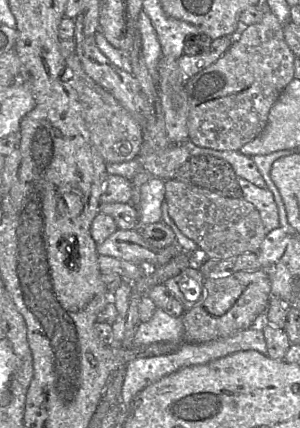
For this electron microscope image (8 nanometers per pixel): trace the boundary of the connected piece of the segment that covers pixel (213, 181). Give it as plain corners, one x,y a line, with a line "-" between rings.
211,155
190,156
177,169
174,179
224,197
243,198
238,176
232,166

